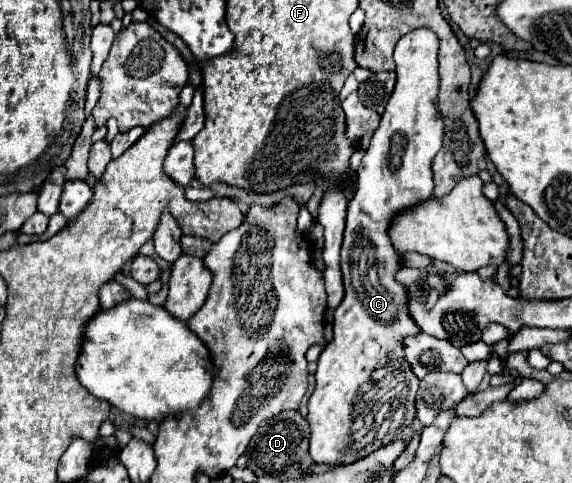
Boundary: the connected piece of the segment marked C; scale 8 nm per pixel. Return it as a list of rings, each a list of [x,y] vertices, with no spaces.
[[[415,28],[411,30],[411,34],[403,36],[397,46],[395,46],[395,72],[397,72],[397,84],[395,90],[385,106],[385,112],[381,116],[381,126],[377,128],[377,132],[371,138],[371,146],[365,152],[363,160],[361,160],[361,168],[359,168],[359,178],[357,178],[357,190],[355,196],[351,198],[351,202],[347,204],[347,222],[345,222],[345,234],[343,234],[343,246],[341,246],[341,274],[343,274],[343,286],[345,286],[345,296],[341,300],[341,304],[335,310],[335,320],[333,320],[333,340],[323,348],[323,352],[319,354],[317,360],[317,386],[315,392],[309,398],[309,426],[311,426],[311,440],[309,440],[309,454],[317,464],[353,464],[355,460],[365,458],[367,454],[375,452],[377,448],[393,442],[395,438],[403,436],[403,430],[409,428],[415,420],[415,396],[419,390],[419,378],[415,378],[411,366],[407,366],[405,358],[403,358],[403,338],[405,336],[415,336],[419,334],[419,326],[415,326],[415,320],[411,318],[409,310],[407,310],[407,288],[401,286],[401,282],[395,282],[395,274],[405,266],[403,264],[403,256],[401,252],[395,250],[393,242],[389,240],[389,228],[391,222],[403,212],[403,210],[411,210],[413,206],[429,200],[433,196],[433,188],[435,188],[435,180],[433,180],[433,170],[431,170],[431,162],[435,158],[435,154],[441,150],[443,146],[443,120],[437,112],[437,96],[439,96],[439,70],[437,70],[437,52],[439,52],[439,38],[435,36],[433,30],[427,28]]]

